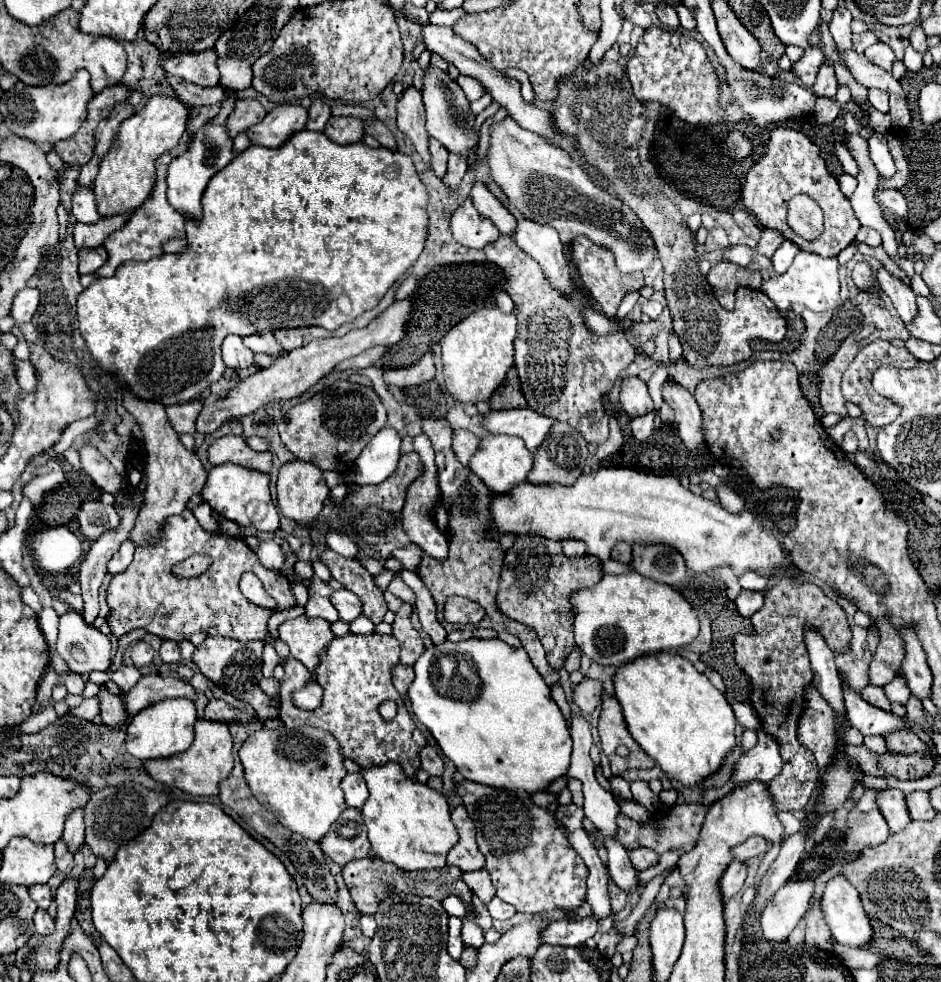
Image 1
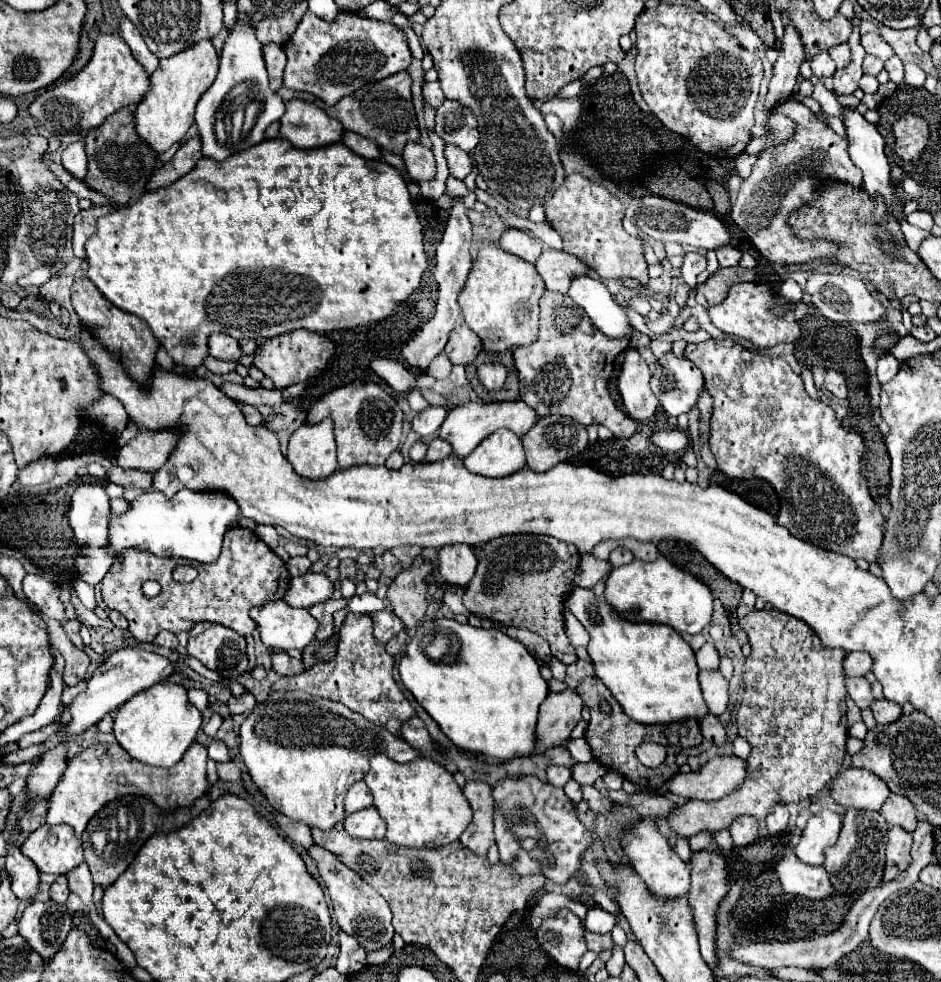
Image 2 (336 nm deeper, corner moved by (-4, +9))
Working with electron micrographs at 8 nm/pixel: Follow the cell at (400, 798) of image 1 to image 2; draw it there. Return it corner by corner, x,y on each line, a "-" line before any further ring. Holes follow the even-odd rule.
378,753
370,759
370,771
364,777
370,793
374,795
374,807
388,823
386,839
402,845
402,847
442,847
460,837
460,833
470,825
472,809
462,793
462,789
456,785
450,771
446,771
442,765
438,765
432,759
416,759
410,763
396,763
388,759
384,753

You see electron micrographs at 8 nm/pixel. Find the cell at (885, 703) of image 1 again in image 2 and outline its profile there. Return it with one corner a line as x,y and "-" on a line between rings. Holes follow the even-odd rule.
850,677
846,679
846,689
848,689
848,695
850,699
860,707
860,709
866,709
872,705
874,697
870,693
870,683
864,679
864,677

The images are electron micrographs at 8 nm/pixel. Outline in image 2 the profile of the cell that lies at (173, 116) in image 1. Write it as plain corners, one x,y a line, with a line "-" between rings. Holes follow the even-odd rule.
210,39
168,57
160,59
158,69
152,73
152,87
146,97
134,109
138,135
156,151
164,153
170,145
182,141
190,125
194,123
194,107
200,95
214,83
218,75
218,53

